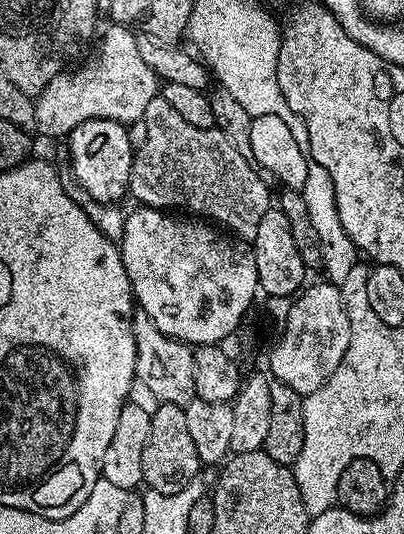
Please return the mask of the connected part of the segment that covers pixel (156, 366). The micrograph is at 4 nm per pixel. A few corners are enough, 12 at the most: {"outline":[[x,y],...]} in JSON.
{"outline":[[133,314],[136,379],[157,404],[196,398],[193,348]]}

